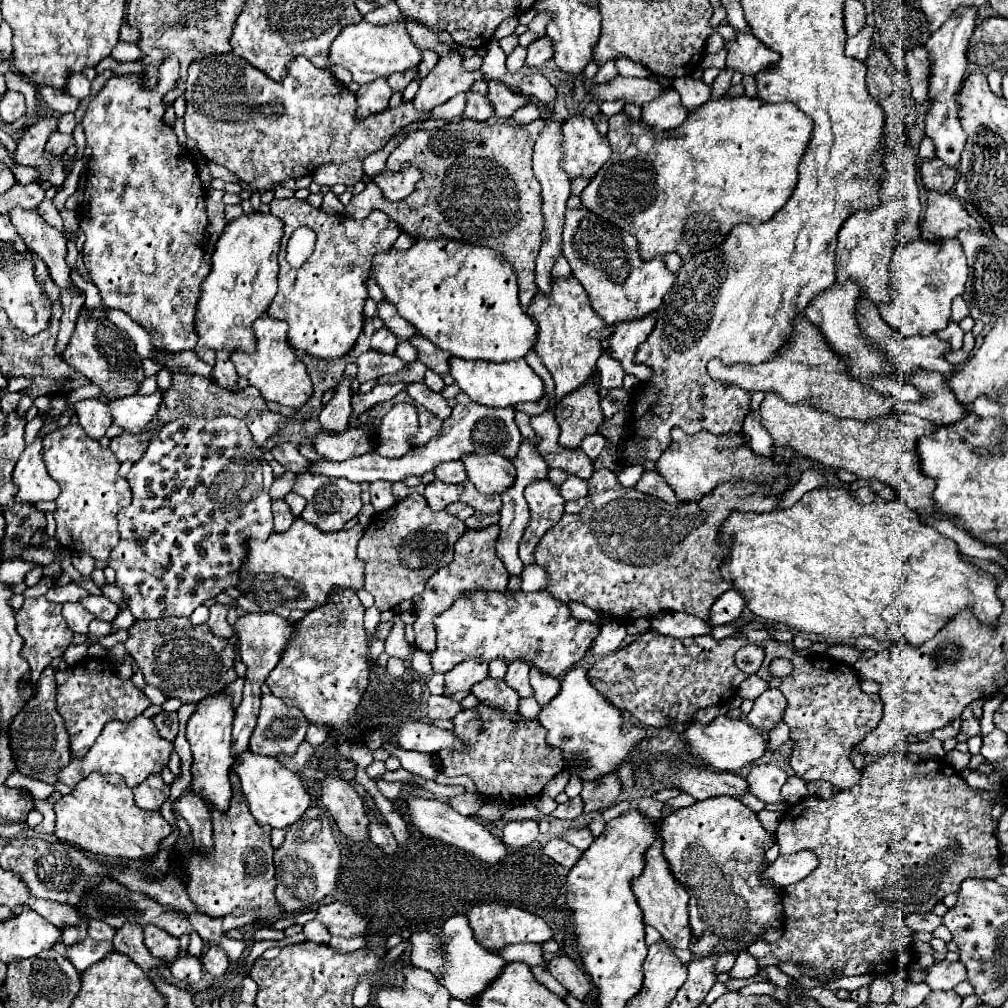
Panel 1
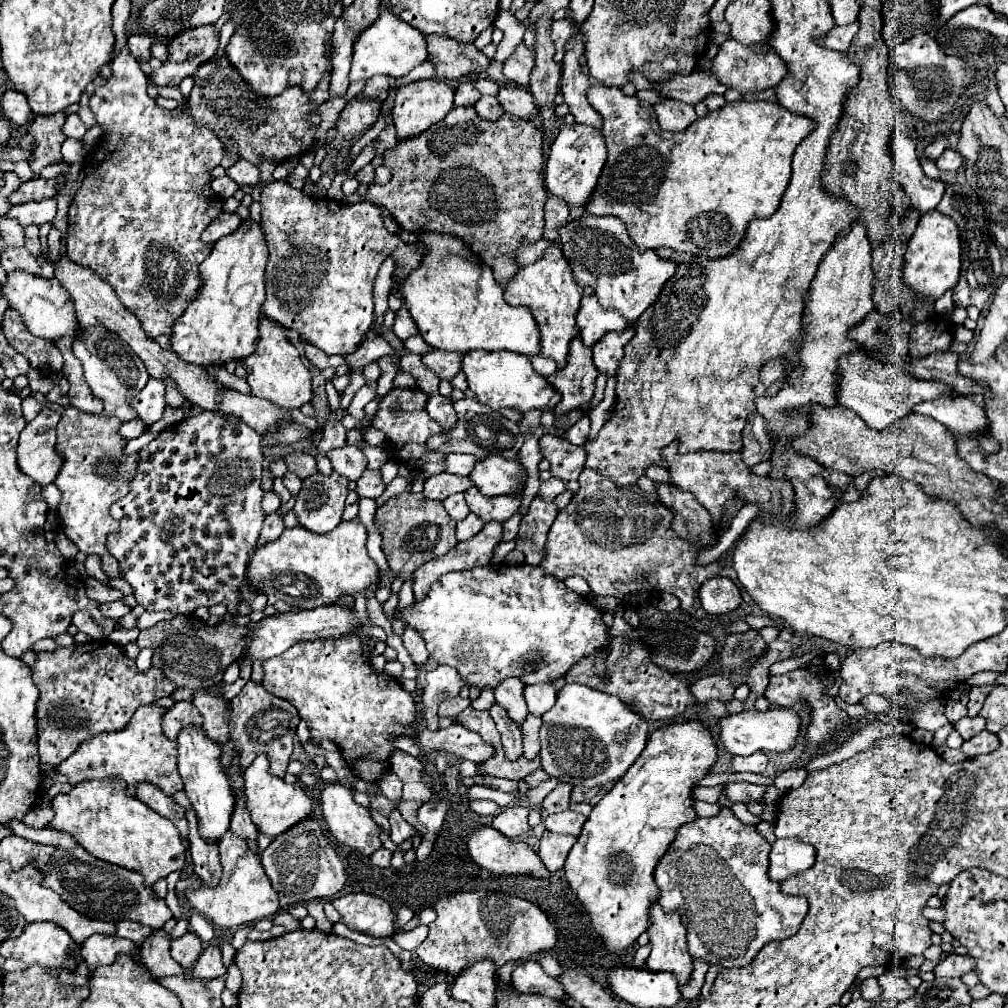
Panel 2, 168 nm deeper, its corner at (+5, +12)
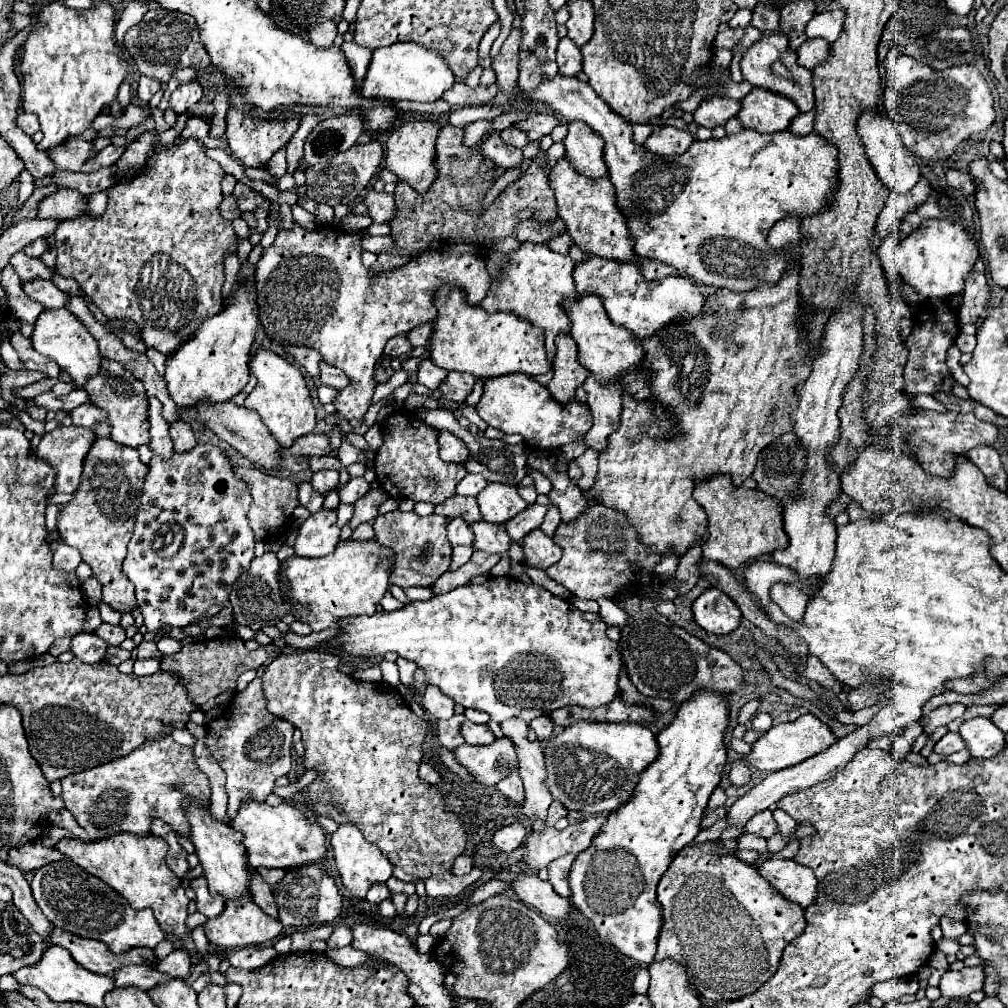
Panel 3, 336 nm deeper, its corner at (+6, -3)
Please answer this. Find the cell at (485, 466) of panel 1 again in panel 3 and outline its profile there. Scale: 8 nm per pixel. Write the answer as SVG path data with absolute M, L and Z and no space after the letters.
M488 484L478 494L478 504L482 518L490 524L504 524L528 508L528 504L518 496L518 488L510 488L508 484Z

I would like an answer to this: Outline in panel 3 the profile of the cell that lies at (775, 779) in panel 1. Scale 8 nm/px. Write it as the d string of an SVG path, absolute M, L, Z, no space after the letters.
M734 760L730 766L730 782L734 786L744 786L750 782L750 768L746 766L744 760Z

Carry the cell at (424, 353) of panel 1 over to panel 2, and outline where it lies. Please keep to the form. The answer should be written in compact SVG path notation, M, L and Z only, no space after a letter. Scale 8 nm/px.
M431 347L427 353L423 353L421 359L433 373L439 375L439 379L453 379L453 375L461 369L461 357L461 353Z

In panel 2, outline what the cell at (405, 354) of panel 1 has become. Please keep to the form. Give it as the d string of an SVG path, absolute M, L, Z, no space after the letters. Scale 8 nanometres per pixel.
M413 335L413 337L405 339L405 341L403 341L403 345L405 345L405 351L417 353L417 355L421 355L423 351L427 351L427 349L429 349L429 345L427 345L427 343L423 341L423 337L419 337L419 335Z

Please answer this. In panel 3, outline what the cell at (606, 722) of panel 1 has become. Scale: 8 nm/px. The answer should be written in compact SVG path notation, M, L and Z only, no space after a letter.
M572 724L546 742L548 788L568 810L610 814L632 798L640 772L658 756L656 736L642 724Z

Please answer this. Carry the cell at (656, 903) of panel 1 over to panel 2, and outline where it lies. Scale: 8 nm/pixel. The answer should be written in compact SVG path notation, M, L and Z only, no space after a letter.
M655 901L649 907L651 925L647 929L651 937L651 953L647 959L647 967L651 971L671 971L679 985L689 981L689 975L693 971L691 955L687 953L687 941L685 941L685 927L681 925L679 911L667 913L659 901Z

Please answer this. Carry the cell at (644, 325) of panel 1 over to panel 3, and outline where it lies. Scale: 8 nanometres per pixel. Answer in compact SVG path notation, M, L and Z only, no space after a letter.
M592 376L586 378L584 388L588 392L588 406L594 418L594 424L590 432L584 436L586 448L594 452L604 452L608 444L608 436L618 430L620 424L620 412L622 412L622 400L620 400L620 388L618 384L598 384Z

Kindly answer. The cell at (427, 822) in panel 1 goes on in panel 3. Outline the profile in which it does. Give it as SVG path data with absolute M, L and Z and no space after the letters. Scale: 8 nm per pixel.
M520 874L520 878L512 886L524 904L532 904L532 908L542 912L544 916L556 920L570 918L572 914L570 900L558 896L550 888L550 882L542 882L536 874Z

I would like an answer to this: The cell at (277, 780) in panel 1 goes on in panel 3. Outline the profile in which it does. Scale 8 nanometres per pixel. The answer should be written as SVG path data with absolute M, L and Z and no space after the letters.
M248 802L232 820L232 828L244 834L248 862L252 868L280 868L294 870L306 864L322 866L326 858L326 836L320 826L314 826L298 808L290 804L268 806Z

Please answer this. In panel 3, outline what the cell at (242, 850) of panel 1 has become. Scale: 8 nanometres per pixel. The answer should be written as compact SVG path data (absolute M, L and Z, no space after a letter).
M230 900L222 916L208 920L204 924L204 934L212 946L218 946L222 950L238 950L246 946L260 946L260 944L272 942L282 934L282 928L284 926L280 922L270 920L270 916L266 916L252 900Z

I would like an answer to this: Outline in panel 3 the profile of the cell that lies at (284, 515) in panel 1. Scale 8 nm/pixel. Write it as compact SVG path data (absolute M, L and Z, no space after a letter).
M266 552L262 558L254 558L248 572L244 572L238 582L234 582L234 588L230 592L230 604L234 608L234 616L236 622L242 626L256 630L262 630L266 626L276 626L286 614L288 614L288 606L282 600L282 592L280 592L280 584L278 584L278 558L274 552Z

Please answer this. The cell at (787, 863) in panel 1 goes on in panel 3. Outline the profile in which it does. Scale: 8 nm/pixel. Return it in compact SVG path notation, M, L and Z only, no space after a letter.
M766 860L758 866L758 872L790 902L808 908L816 900L816 878L810 868L796 864L794 860Z

